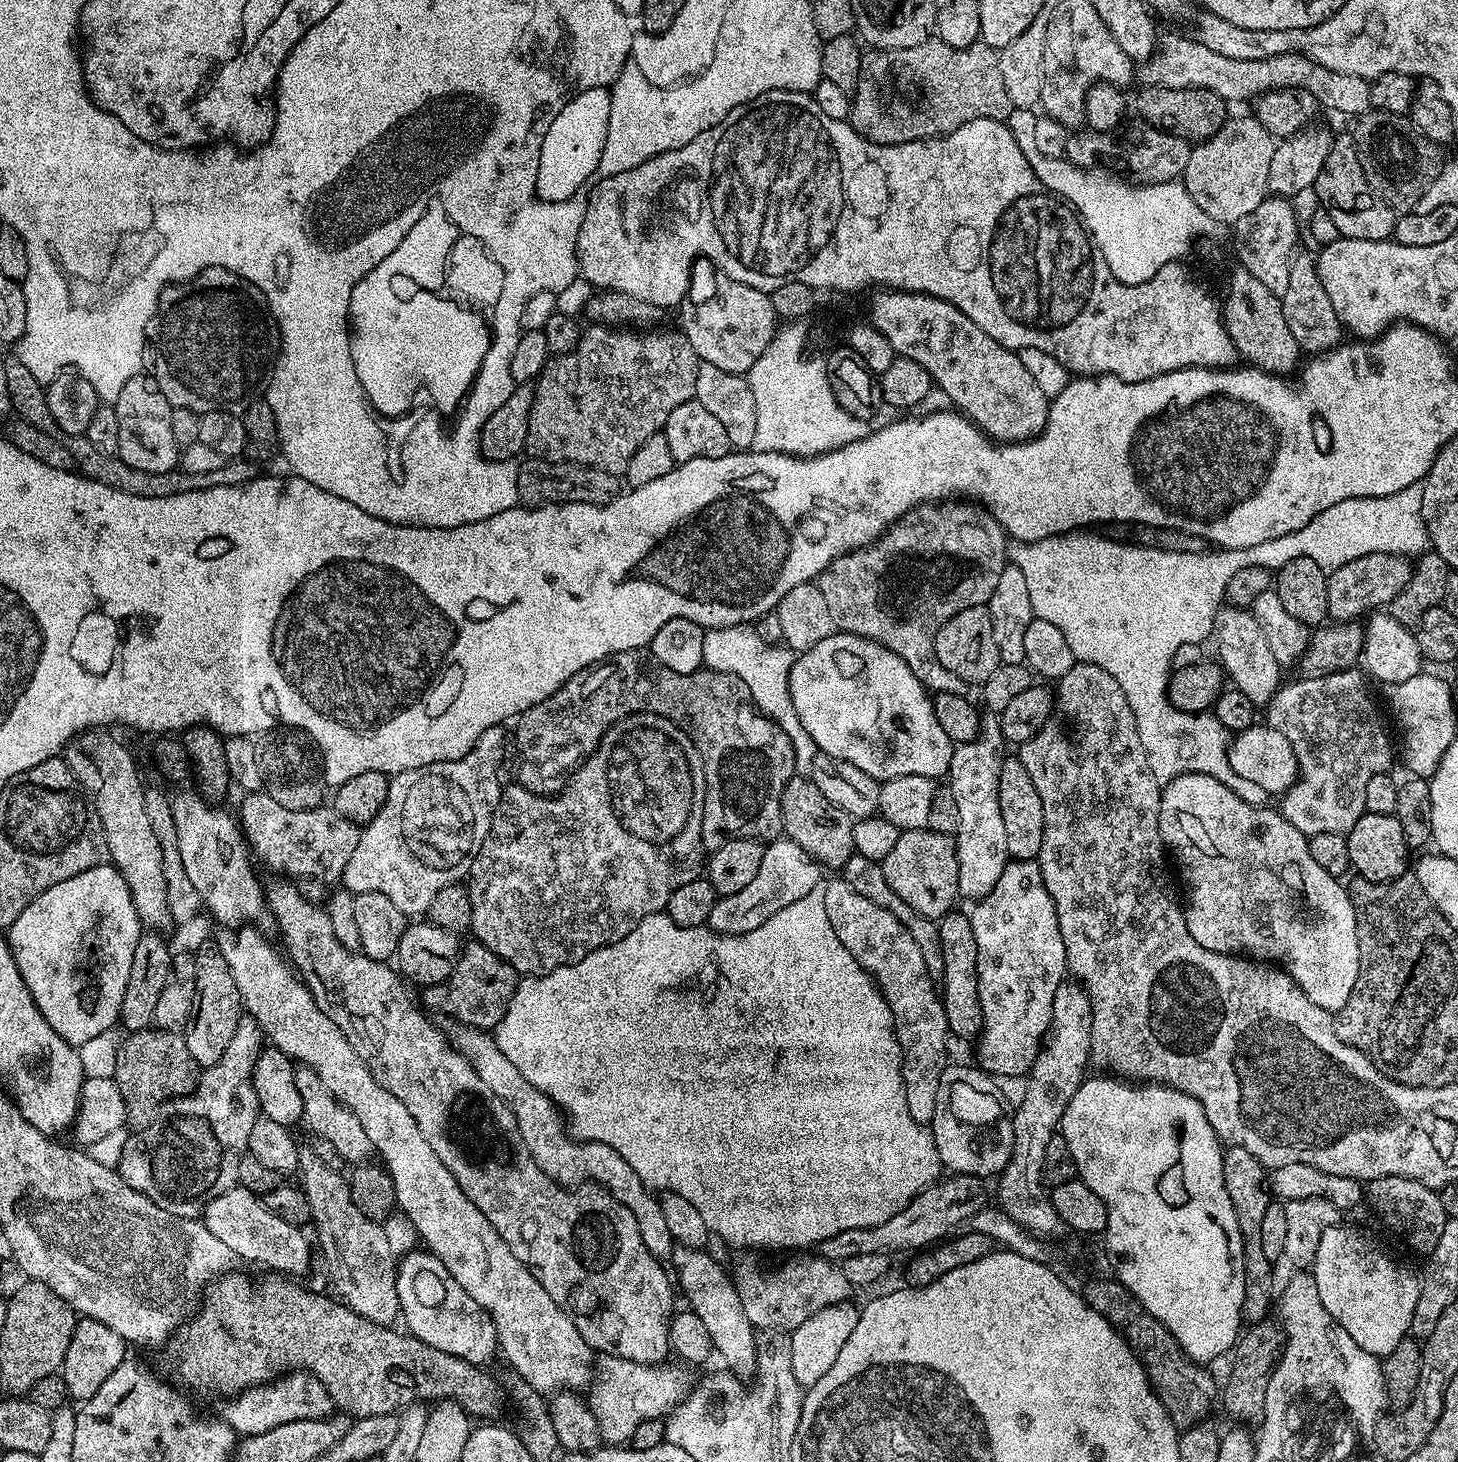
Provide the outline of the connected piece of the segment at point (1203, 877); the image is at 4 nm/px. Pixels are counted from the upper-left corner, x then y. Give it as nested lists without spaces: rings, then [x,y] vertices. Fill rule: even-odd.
[[[1187,772],[1181,776],[1176,776],[1163,785],[1160,793],[1160,838],[1164,842],[1165,849],[1176,855],[1176,860],[1180,863],[1180,868],[1184,871],[1184,884],[1188,887],[1188,904],[1184,908],[1186,926],[1190,930],[1190,935],[1198,946],[1202,946],[1211,952],[1221,952],[1227,956],[1238,956],[1241,958],[1251,958],[1257,962],[1271,961],[1271,956],[1277,956],[1280,960],[1285,960],[1286,971],[1291,976],[1292,981],[1304,991],[1306,998],[1314,1002],[1314,1006],[1325,1008],[1333,1014],[1340,1012],[1342,1006],[1350,998],[1350,994],[1356,985],[1358,970],[1360,969],[1360,955],[1358,954],[1358,934],[1356,933],[1356,919],[1354,918],[1354,906],[1348,897],[1348,889],[1337,877],[1326,874],[1308,849],[1308,837],[1303,836],[1290,822],[1275,808],[1255,808],[1255,803],[1243,800],[1237,796],[1233,789],[1227,788],[1218,778],[1198,774],[1197,772]]]

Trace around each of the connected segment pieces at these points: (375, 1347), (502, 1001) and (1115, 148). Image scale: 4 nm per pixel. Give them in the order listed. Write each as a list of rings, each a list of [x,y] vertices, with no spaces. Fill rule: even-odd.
[[[233,1270],[227,1274],[221,1275],[207,1289],[206,1299],[201,1303],[195,1317],[188,1321],[170,1341],[170,1349],[172,1348],[172,1356],[176,1359],[176,1372],[189,1384],[192,1388],[205,1388],[208,1392],[228,1392],[227,1394],[239,1394],[245,1388],[255,1388],[257,1384],[266,1384],[269,1380],[276,1379],[277,1376],[287,1373],[289,1370],[303,1370],[311,1374],[326,1388],[330,1394],[333,1405],[341,1413],[347,1414],[352,1418],[362,1416],[373,1416],[374,1414],[396,1414],[401,1408],[408,1404],[417,1402],[439,1402],[442,1400],[452,1400],[458,1406],[462,1406],[469,1417],[477,1418],[484,1422],[495,1421],[496,1415],[504,1408],[504,1400],[506,1404],[506,1392],[500,1389],[499,1384],[492,1378],[488,1370],[481,1365],[471,1364],[462,1358],[458,1358],[454,1354],[446,1354],[446,1350],[434,1350],[434,1346],[426,1346],[426,1342],[422,1342],[418,1337],[411,1334],[405,1334],[403,1331],[395,1332],[397,1329],[392,1326],[383,1324],[375,1324],[366,1318],[362,1318],[358,1314],[354,1314],[354,1310],[350,1310],[348,1305],[339,1299],[333,1298],[331,1295],[322,1296],[318,1292],[311,1292],[308,1288],[296,1284],[295,1279],[285,1278],[280,1274],[268,1274],[265,1280],[260,1280],[257,1284],[251,1284],[244,1276],[239,1276],[239,1271]]]
[[[478,942],[465,943],[460,949],[460,957],[456,960],[450,978],[440,984],[430,984],[423,989],[425,1009],[433,1008],[436,1012],[445,1012],[458,1024],[466,1024],[469,1028],[481,1030],[495,1029],[500,1024],[510,1006],[510,998],[514,998],[514,990],[518,983],[518,974],[510,962],[498,958],[494,950],[482,946]]]
[[[1139,127],[1126,133],[1121,140],[1115,140],[1115,135],[1106,132],[1077,131],[1069,135],[1064,156],[1076,166],[1085,169],[1095,169],[1101,163],[1099,160],[1117,160],[1137,176],[1137,181],[1144,184],[1167,184],[1183,177],[1193,145],[1180,136],[1164,132],[1161,128]]]

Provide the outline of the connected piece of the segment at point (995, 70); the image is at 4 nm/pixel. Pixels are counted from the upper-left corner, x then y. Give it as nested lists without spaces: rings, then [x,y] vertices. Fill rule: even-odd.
[[[930,38],[913,48],[868,50],[860,57],[858,82],[848,120],[862,138],[872,144],[901,144],[926,140],[958,130],[974,118],[1007,121],[1013,106],[1002,82],[999,51],[983,42],[955,48],[939,38]],[[916,56],[924,56],[924,108],[915,112],[896,89],[896,72],[908,68]]]

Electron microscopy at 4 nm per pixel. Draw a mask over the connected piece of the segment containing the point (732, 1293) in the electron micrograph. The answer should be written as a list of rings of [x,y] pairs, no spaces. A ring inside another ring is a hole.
[[[673,1247],[670,1264],[676,1267],[674,1280],[684,1291],[688,1299],[687,1307],[702,1318],[706,1331],[710,1333],[712,1347],[717,1357],[725,1360],[733,1375],[750,1378],[755,1375],[758,1359],[758,1347],[750,1318],[746,1318],[746,1310],[742,1310],[740,1295],[733,1277],[724,1273],[724,1268],[711,1256],[711,1251],[699,1248]],[[680,1283],[680,1284],[679,1284]],[[748,1376],[748,1377],[747,1377]]]

